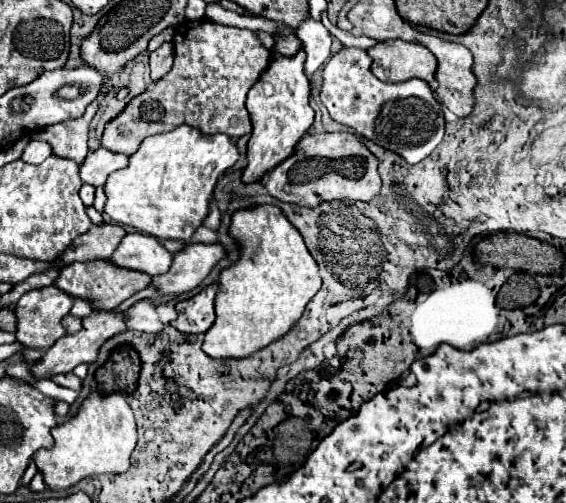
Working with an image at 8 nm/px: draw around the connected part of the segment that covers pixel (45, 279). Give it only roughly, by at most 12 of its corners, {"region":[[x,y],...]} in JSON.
{"region":[[59,267],[31,275],[23,285],[33,287],[55,285],[61,273]]}

